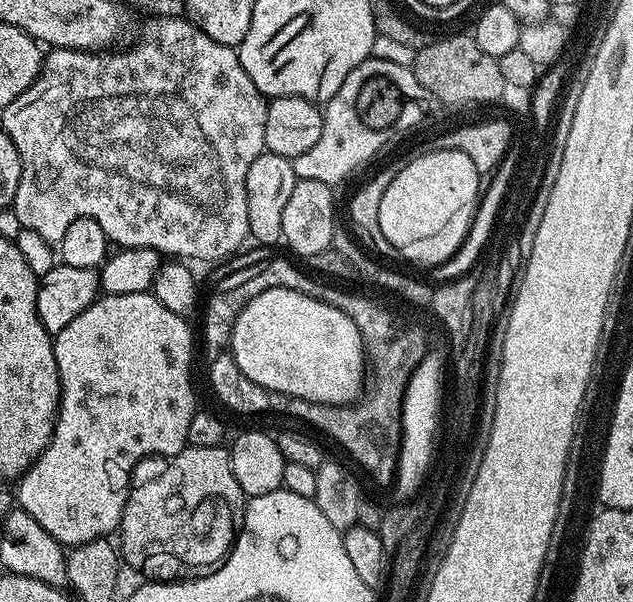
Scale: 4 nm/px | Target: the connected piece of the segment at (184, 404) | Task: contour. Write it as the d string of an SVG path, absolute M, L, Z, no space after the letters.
M153 292L133 293L132 295L112 295L111 293L99 296L97 301L89 307L64 331L60 331L54 337L54 354L56 355L56 367L60 375L60 387L62 388L62 400L58 402L58 418L54 421L54 434L48 443L48 447L37 459L30 464L29 469L17 478L16 501L52 539L56 539L64 547L83 545L89 541L95 541L98 537L109 538L110 532L117 530L122 523L124 507L130 494L130 482L134 476L134 469L146 457L174 457L186 448L188 444L188 423L192 423L192 415L196 408L194 402L194 385L190 382L190 360L194 357L194 333L190 330L191 322L187 318L176 315L176 311L168 311L160 299L154 297Z

